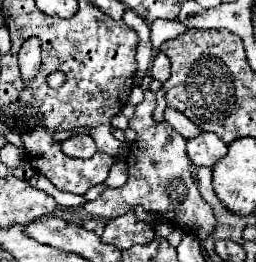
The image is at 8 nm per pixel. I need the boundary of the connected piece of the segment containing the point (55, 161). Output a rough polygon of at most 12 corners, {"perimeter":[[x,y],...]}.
{"perimeter":[[43,127],[19,133],[33,169],[83,195],[107,179],[113,157],[69,159]]}

